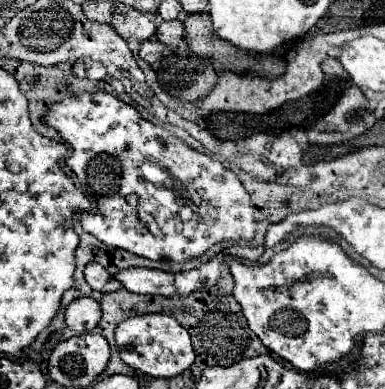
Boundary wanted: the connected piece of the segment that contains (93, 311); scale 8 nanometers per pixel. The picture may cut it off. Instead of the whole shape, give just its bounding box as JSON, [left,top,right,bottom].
[66,298,100,334]

